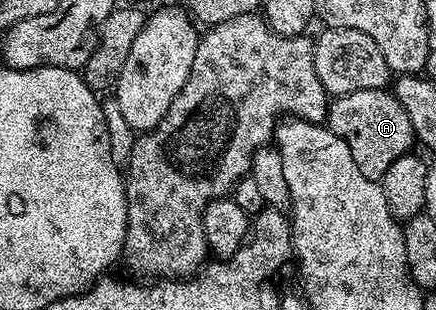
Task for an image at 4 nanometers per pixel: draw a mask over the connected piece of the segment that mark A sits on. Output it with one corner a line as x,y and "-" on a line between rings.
361,89
357,93
338,96
330,104
325,123
332,133
345,141
345,145
349,145
357,169
376,181
382,180
385,169
389,169
397,157
408,154
414,148
411,146
417,143
409,113
405,113
398,97
387,89

